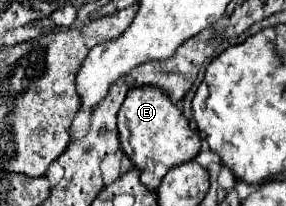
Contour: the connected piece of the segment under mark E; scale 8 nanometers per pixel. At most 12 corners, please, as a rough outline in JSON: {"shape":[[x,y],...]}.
{"shape":[[159,87],[131,89],[121,149],[157,189],[195,159],[201,139]]}

